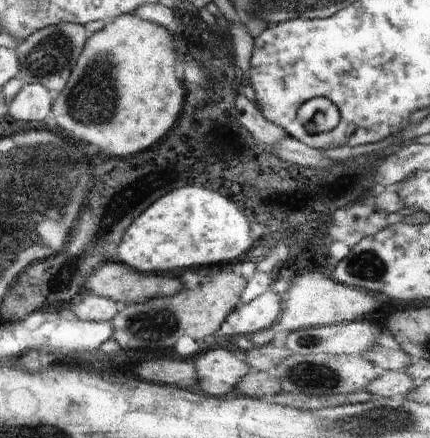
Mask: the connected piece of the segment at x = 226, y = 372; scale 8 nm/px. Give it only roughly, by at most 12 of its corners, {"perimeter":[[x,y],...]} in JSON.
{"perimeter":[[203,348],[199,392],[236,392],[250,366],[242,350]]}

